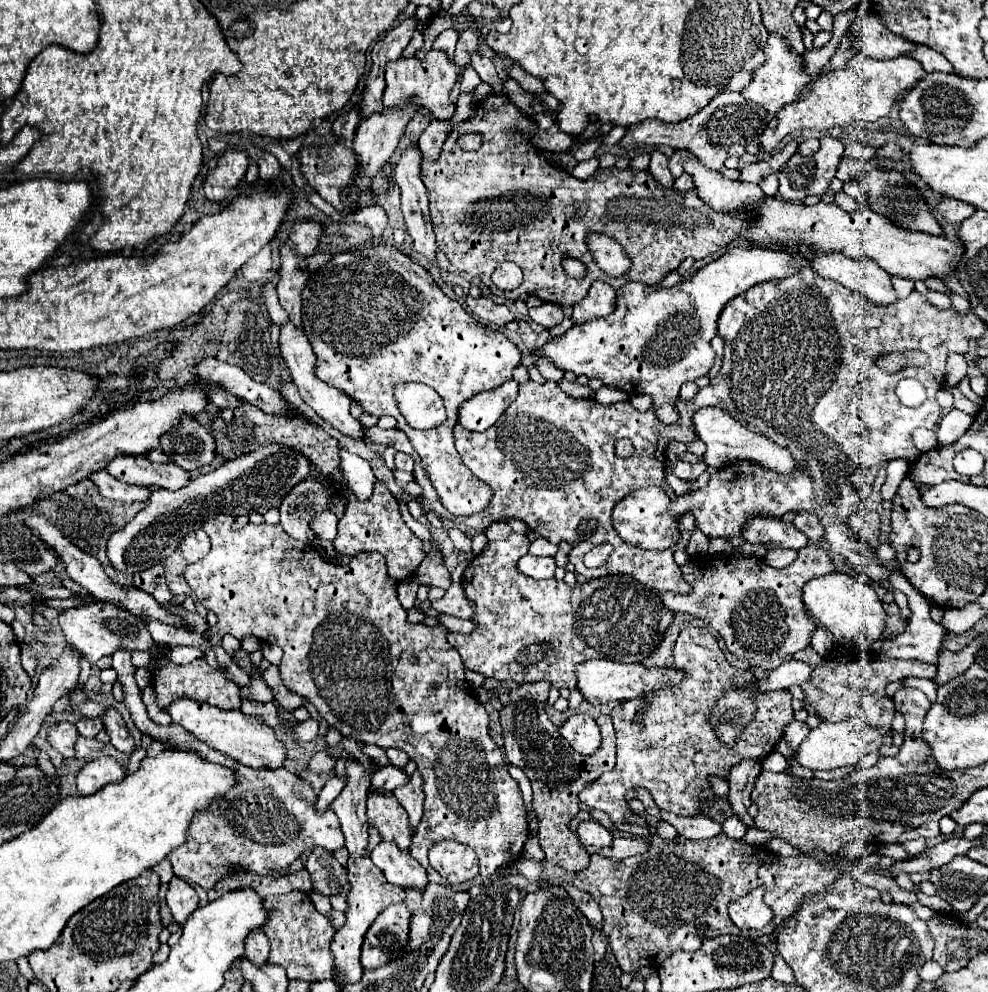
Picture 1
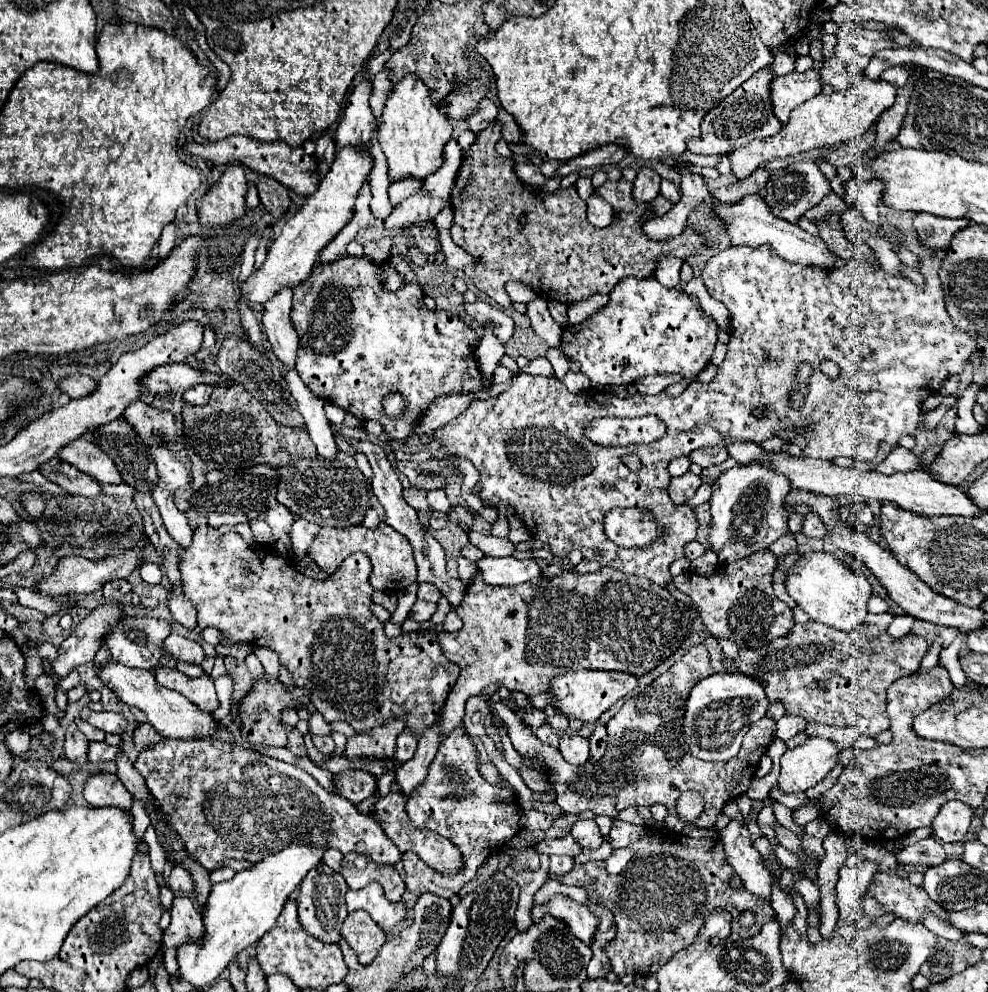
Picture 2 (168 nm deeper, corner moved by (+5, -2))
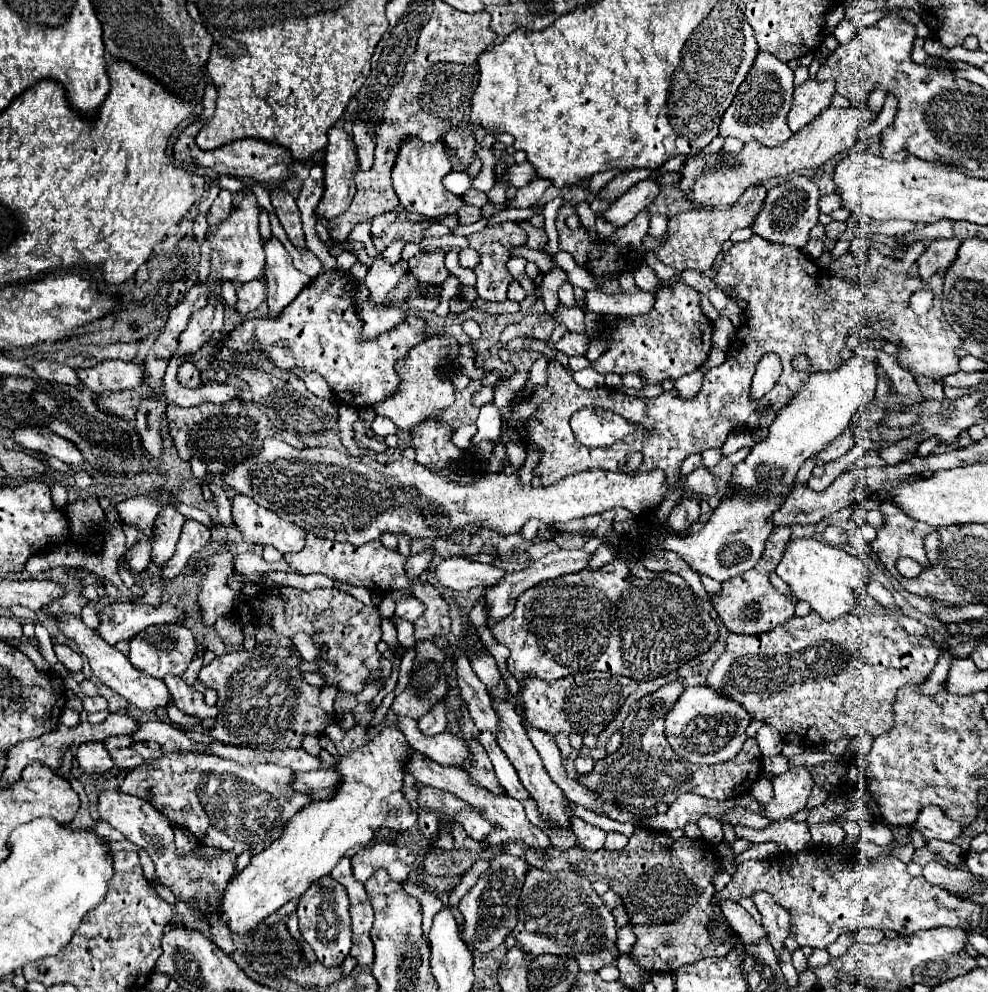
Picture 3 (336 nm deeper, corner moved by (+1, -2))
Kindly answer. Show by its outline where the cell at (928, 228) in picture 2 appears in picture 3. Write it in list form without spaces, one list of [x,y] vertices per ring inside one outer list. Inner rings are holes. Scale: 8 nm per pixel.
[[[937,238],[929,242],[925,252],[917,260],[921,278],[929,280],[937,270],[947,270],[957,256],[959,244],[961,242],[957,242],[957,238]]]

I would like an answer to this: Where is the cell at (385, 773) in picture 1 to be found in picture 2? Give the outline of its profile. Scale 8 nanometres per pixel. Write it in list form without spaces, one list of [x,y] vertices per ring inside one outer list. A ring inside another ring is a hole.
[[[345,770],[335,774],[333,784],[337,794],[341,794],[345,800],[351,800],[353,804],[359,804],[375,794],[377,778],[363,770]]]

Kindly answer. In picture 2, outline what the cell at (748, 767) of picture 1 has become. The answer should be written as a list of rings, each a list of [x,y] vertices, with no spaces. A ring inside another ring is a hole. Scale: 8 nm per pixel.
[[[731,820],[727,828],[719,832],[719,840],[725,850],[727,864],[743,880],[747,892],[757,894],[763,900],[771,900],[773,878],[765,870],[761,854],[749,840],[749,830],[739,820]]]

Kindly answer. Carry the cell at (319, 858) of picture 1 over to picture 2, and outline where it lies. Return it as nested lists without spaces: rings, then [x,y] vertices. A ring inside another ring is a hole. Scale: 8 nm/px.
[[[321,864],[317,870],[311,870],[305,876],[305,882],[301,882],[301,892],[297,898],[297,914],[299,914],[299,922],[301,928],[325,942],[325,944],[339,944],[341,936],[341,924],[347,918],[347,906],[345,906],[345,892],[347,892],[347,884],[343,882],[343,876],[333,872],[329,866]]]

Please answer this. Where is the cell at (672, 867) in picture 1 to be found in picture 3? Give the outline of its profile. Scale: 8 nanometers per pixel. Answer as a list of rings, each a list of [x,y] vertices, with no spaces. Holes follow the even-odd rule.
[[[635,828],[627,846],[615,852],[605,848],[597,852],[581,850],[579,846],[557,852],[553,846],[545,852],[533,850],[523,842],[509,842],[503,846],[507,854],[521,856],[529,866],[549,872],[605,872],[601,880],[621,894],[629,912],[629,926],[633,928],[637,942],[631,950],[635,962],[647,972],[673,972],[681,964],[695,962],[707,956],[727,956],[741,938],[733,942],[713,942],[709,938],[709,918],[723,914],[719,906],[713,906],[713,876],[723,872],[723,858],[713,844],[691,840],[687,836],[675,840],[667,832]]]

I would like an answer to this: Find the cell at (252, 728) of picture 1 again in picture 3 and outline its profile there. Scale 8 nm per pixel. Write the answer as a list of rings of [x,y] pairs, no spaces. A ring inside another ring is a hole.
[[[57,614],[57,620],[59,620],[59,630],[63,634],[67,634],[69,638],[73,638],[81,652],[87,656],[89,664],[91,664],[91,670],[93,670],[93,676],[103,684],[103,686],[109,686],[113,688],[117,694],[121,694],[129,706],[141,710],[141,712],[147,712],[147,714],[157,714],[157,710],[167,710],[169,704],[173,704],[173,696],[169,694],[169,688],[165,686],[163,680],[159,678],[153,678],[137,668],[133,668],[129,662],[127,662],[127,656],[121,654],[115,646],[109,646],[107,642],[103,642],[95,630],[91,630],[89,626],[83,624],[81,618],[75,618],[71,614]]]

